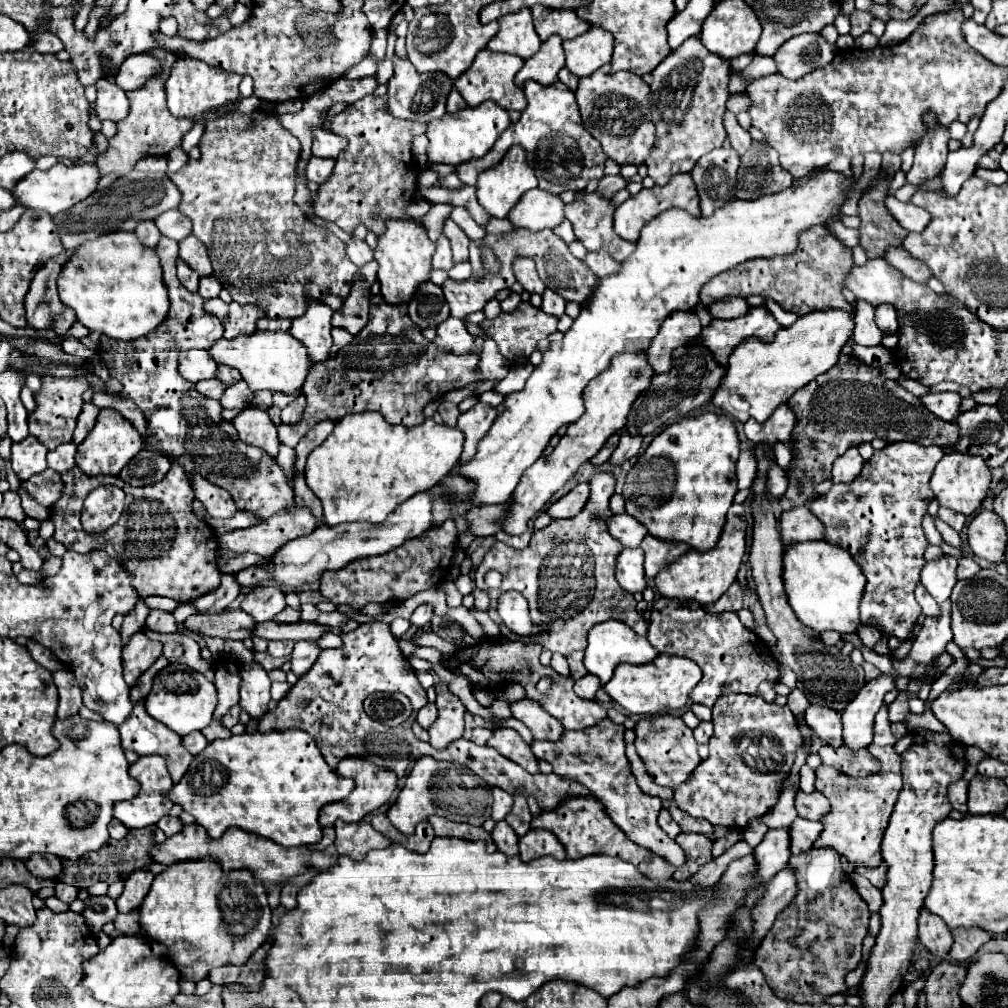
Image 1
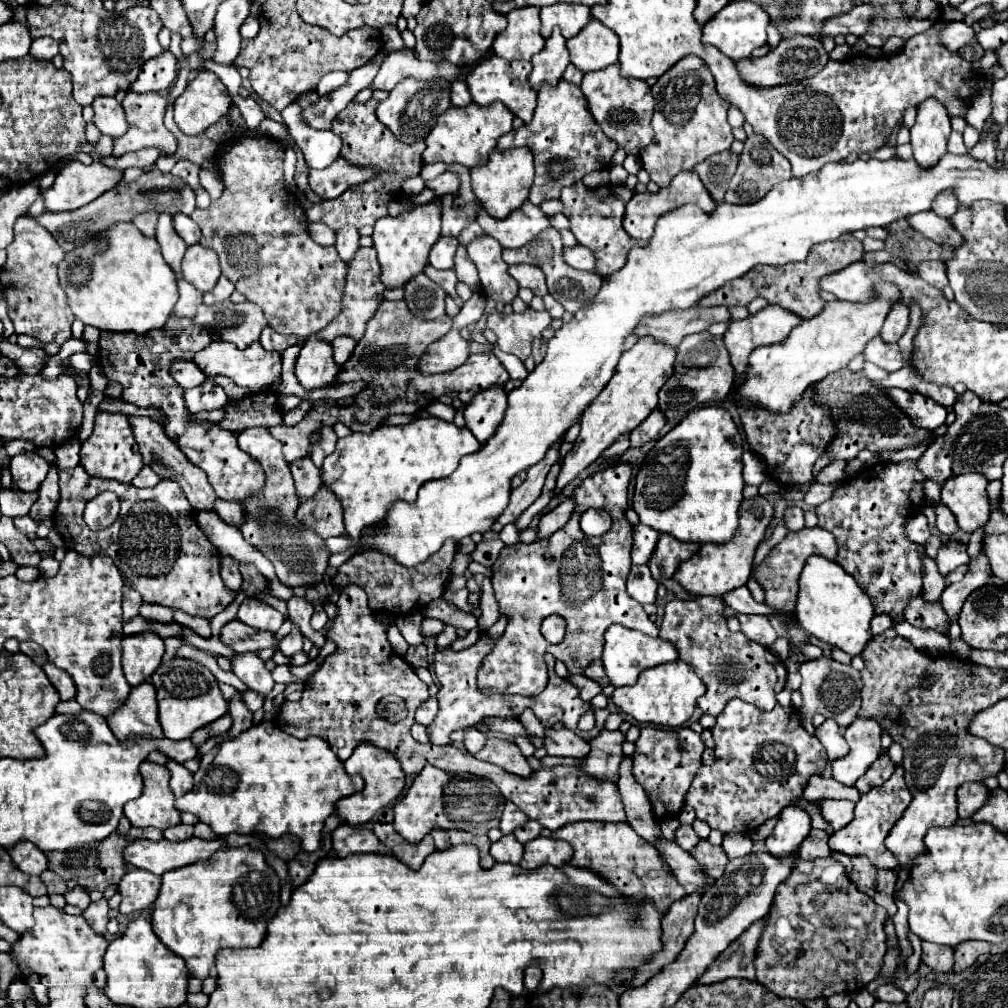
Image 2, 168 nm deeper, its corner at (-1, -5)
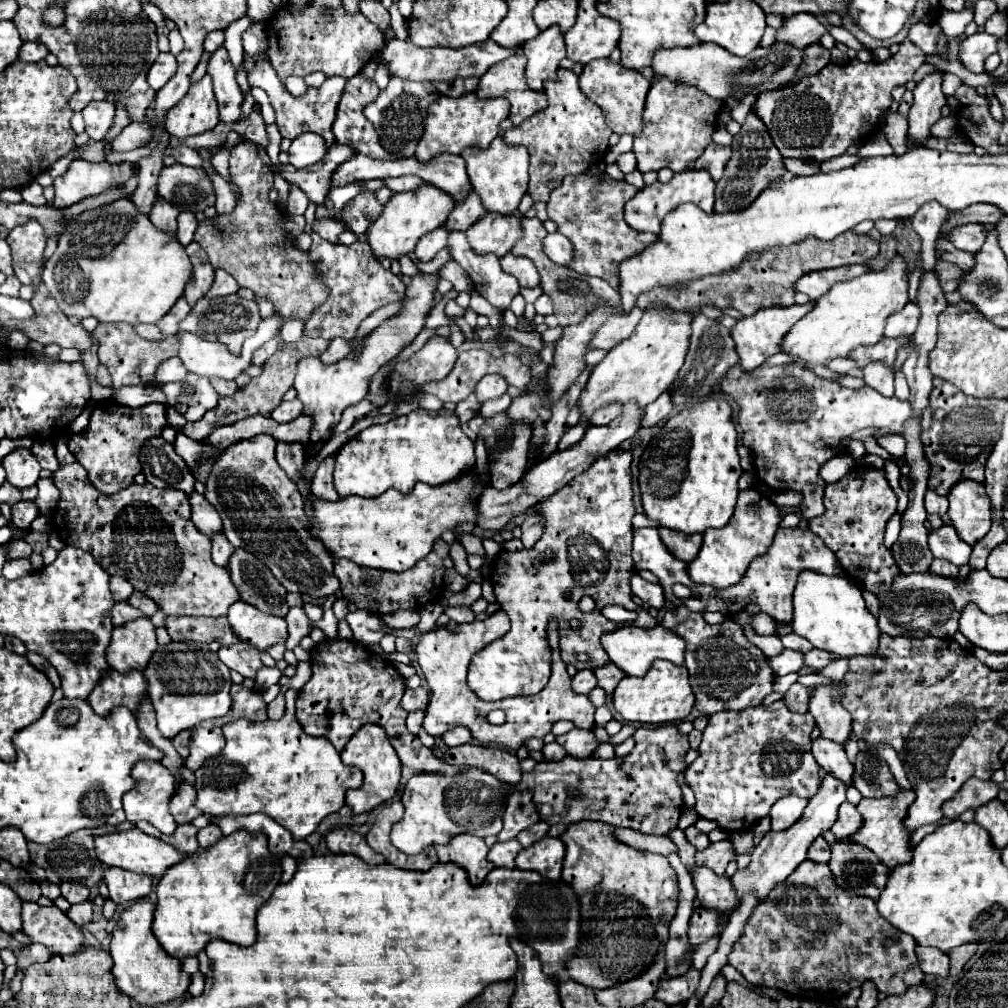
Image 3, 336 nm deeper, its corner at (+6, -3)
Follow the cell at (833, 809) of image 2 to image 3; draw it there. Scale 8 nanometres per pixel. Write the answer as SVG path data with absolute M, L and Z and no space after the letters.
M844 801L840 805L840 811L838 811L838 819L836 823L832 825L832 833L838 837L838 839L848 839L852 833L856 833L856 829L860 829L860 823L862 817L860 813L856 811L856 807L848 801Z

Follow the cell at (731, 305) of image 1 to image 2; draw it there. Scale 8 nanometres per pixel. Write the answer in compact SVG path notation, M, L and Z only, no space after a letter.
M691 307L687 311L667 311L663 315L647 315L639 327L635 327L635 335L653 335L657 341L667 343L671 347L679 347L685 335L703 333L711 323L729 321L727 307Z

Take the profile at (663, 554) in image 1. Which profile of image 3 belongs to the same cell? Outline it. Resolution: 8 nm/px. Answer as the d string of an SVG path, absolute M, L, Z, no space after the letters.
M658 529L660 539L664 541L664 545L668 545L668 551L674 557L680 557L680 561L692 561L696 557L696 553L700 551L702 545L702 535L694 533L694 535L686 535L686 533L674 533L672 529Z

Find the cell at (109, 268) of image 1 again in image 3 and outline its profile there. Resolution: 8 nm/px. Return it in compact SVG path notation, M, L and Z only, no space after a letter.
M148 217L128 225L128 237L108 257L80 257L64 233L56 253L46 261L42 281L66 317L94 317L100 323L158 323L182 295L192 265L176 237L160 233Z

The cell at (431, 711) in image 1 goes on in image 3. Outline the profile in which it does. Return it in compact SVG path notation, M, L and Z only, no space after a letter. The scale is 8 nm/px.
M424 687L406 689L406 693L404 693L404 697L402 697L402 707L404 707L406 711L426 709L426 707L428 707L428 699L430 699L430 693L428 693L428 689L424 689Z

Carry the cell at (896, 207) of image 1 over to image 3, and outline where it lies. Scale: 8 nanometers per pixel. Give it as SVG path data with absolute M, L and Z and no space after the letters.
M968 223L968 225L960 225L960 229L952 229L952 233L946 233L946 237L958 249L976 253L984 243L984 229L976 223Z

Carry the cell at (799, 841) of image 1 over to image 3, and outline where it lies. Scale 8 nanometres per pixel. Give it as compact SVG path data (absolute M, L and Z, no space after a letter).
M818 837L812 843L812 849L808 849L808 859L818 861L818 863L828 863L830 861L830 845L822 837Z

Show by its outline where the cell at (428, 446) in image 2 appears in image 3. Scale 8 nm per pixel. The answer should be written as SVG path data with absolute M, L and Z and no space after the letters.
M418 409L384 425L370 425L346 441L336 451L334 487L342 499L350 495L376 497L390 487L410 493L416 481L440 485L456 479L458 473L470 467L474 467L474 443L464 435L458 417Z

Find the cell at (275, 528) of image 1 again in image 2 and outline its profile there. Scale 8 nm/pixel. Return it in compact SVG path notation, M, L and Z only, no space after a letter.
M321 485L321 489L309 501L301 503L297 513L299 513L299 519L309 529L319 533L323 539L337 537L345 531L343 507L341 507L339 499L335 497L335 493L331 489L327 489L325 485Z

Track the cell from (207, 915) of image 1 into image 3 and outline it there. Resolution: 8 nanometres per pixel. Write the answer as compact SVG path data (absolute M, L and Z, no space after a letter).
M236 831L228 837L222 837L216 845L208 849L198 849L186 861L172 865L156 885L158 903L154 911L152 931L164 951L180 961L188 957L198 957L200 951L212 941L222 939L242 947L250 947L256 941L256 913L270 899L272 891L280 883L280 859L268 851L268 841L264 833L246 833Z

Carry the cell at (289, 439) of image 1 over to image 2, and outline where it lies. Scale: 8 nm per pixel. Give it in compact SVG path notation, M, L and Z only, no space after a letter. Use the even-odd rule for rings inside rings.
M403 299L401 301L383 301L375 315L377 317L369 319L363 339L357 343L351 359L343 365L343 369L339 373L339 379L341 379L339 383L365 379L365 381L369 381L369 389L359 393L355 403L351 403L349 407L339 407L337 401L317 401L319 405L313 403L313 409L309 411L309 417L305 417L301 423L293 425L293 427L287 427L287 425L269 427L269 433L277 441L283 443L283 453L285 453L285 459L289 463L307 455L307 447L311 443L311 433L315 433L319 429L319 425L317 425L319 411L325 413L325 425L331 425L331 423L339 421L339 423L347 425L351 431L371 433L373 429L377 429L381 425L383 417L395 415L395 413L413 415L419 409L419 403L421 405L429 403L429 401L435 399L435 395L437 397L449 395L453 399L459 399L463 405L467 405L483 389L487 389L487 387L491 387L495 383L507 383L509 381L509 373L505 371L501 361L492 352L469 355L469 359L461 367L451 371L451 373L421 375L419 371L415 371L417 359L421 357L421 353L425 351L425 347L429 343L437 341L441 337L441 333L451 329L451 317L443 315L443 317L439 317L435 321L419 319L409 311L409 307L407 307L407 303ZM379 315L393 315L393 319L379 317ZM401 401L407 401L407 411L391 411L393 407L383 407L387 403L401 403ZM385 409L389 409L389 411L385 411ZM281 437L285 437L285 439L281 439Z

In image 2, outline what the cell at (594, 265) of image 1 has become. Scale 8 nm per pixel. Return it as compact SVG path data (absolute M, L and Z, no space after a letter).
M575 245L575 247L563 247L563 259L569 267L581 269L581 271L595 271L595 257L587 247Z

